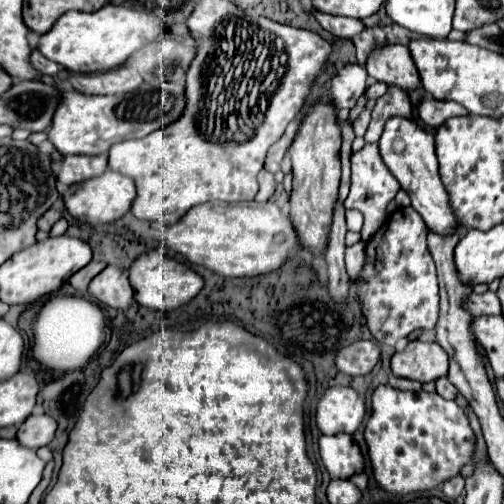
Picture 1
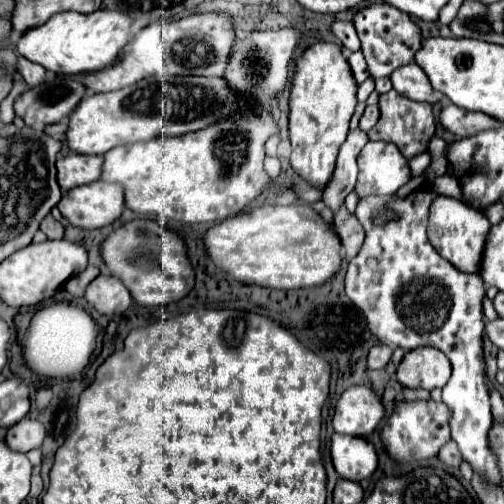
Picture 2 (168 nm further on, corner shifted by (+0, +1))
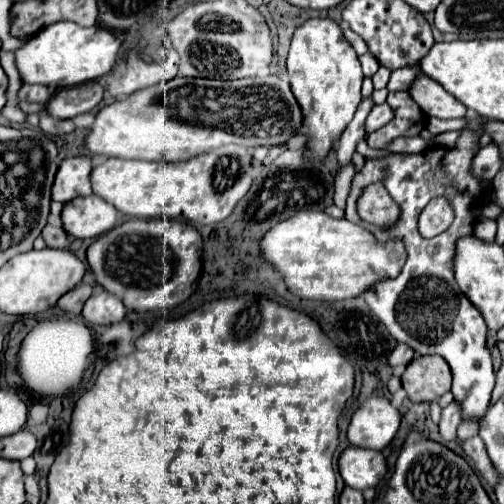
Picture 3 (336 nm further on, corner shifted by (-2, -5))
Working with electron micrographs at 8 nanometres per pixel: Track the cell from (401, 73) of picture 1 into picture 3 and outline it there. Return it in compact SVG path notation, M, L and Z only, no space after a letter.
M420 75L414 81L410 95L428 117L458 119L458 117L466 115L466 105L458 103L458 99L454 99L454 95L450 95L440 83L430 79L428 75Z

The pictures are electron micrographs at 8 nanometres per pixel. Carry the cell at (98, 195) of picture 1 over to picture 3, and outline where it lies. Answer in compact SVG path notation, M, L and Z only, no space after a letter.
M90 195L72 199L62 209L62 229L76 239L98 237L116 225L118 211L104 199Z

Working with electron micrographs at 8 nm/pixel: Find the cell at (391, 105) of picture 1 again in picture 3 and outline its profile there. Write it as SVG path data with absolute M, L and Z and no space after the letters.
M392 91L388 93L388 105L394 109L394 121L390 121L386 127L374 131L368 135L368 145L372 149L382 149L386 143L390 143L396 137L412 137L418 135L424 127L424 113L414 103L408 91Z

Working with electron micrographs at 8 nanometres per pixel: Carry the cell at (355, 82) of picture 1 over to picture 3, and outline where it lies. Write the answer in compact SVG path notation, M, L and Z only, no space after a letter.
M370 53L362 55L362 57L360 57L360 63L362 63L362 71L364 71L366 77L372 77L372 75L378 71L378 67L380 67L378 59L374 59L374 55L370 55Z

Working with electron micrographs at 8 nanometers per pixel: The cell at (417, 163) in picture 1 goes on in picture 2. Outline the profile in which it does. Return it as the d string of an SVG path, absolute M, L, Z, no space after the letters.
M436 195L436 199L432 201L432 213L428 217L428 241L456 269L464 273L478 271L488 229L490 229L490 221L486 219L486 215L482 211L472 209L464 201L446 195Z

